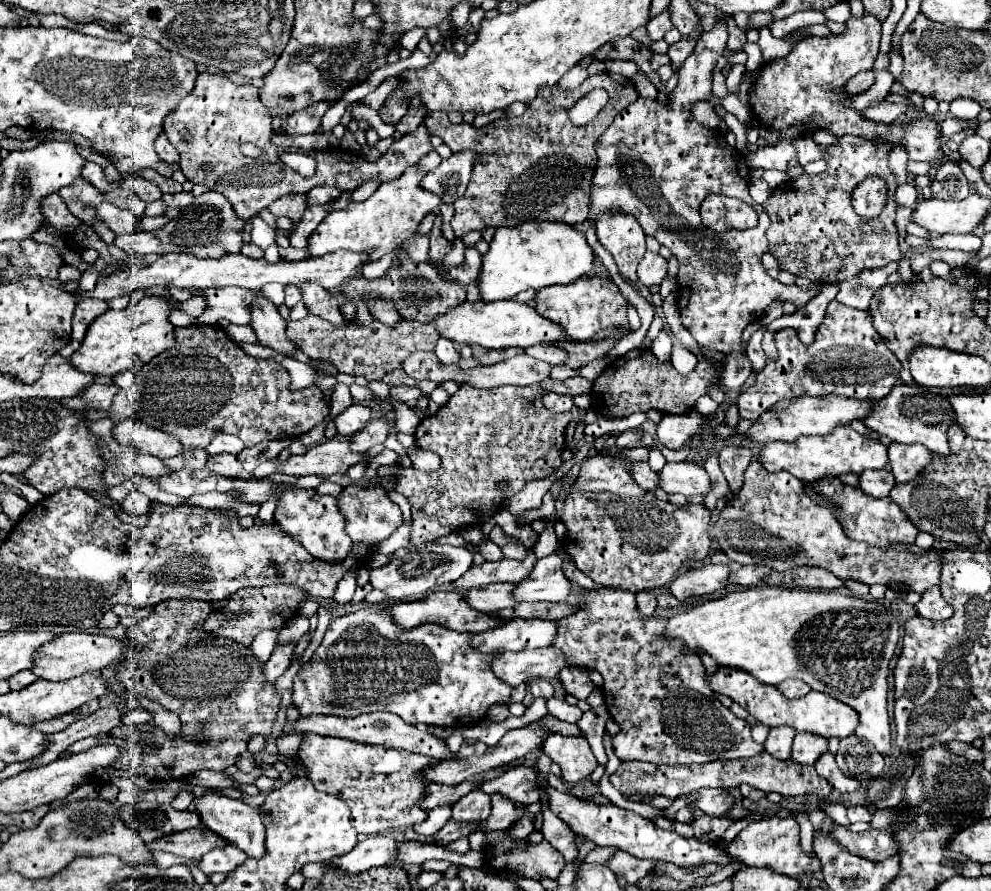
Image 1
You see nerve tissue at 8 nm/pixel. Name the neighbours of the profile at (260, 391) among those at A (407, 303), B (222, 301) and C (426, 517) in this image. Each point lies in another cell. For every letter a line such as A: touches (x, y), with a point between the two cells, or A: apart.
A: apart
B: touches (208, 324)
C: apart

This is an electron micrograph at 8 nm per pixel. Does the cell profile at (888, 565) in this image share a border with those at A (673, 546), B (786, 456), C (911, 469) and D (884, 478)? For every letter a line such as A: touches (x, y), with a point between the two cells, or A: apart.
A: touches (710, 533)
B: touches (780, 471)
C: apart
D: apart

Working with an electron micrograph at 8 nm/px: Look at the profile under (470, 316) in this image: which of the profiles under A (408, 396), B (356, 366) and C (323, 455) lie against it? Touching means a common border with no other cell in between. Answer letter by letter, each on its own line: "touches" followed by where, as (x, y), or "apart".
A: apart
B: touches (436, 329)
C: apart

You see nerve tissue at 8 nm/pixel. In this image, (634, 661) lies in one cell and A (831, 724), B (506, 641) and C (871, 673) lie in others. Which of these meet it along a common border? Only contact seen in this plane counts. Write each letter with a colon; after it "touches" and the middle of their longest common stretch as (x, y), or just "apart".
A: touches (708, 684)
B: touches (556, 632)
C: touches (677, 639)

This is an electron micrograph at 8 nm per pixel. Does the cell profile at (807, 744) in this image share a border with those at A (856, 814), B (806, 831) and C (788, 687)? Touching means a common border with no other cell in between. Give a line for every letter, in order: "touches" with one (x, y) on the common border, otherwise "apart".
A: apart
B: apart
C: apart

